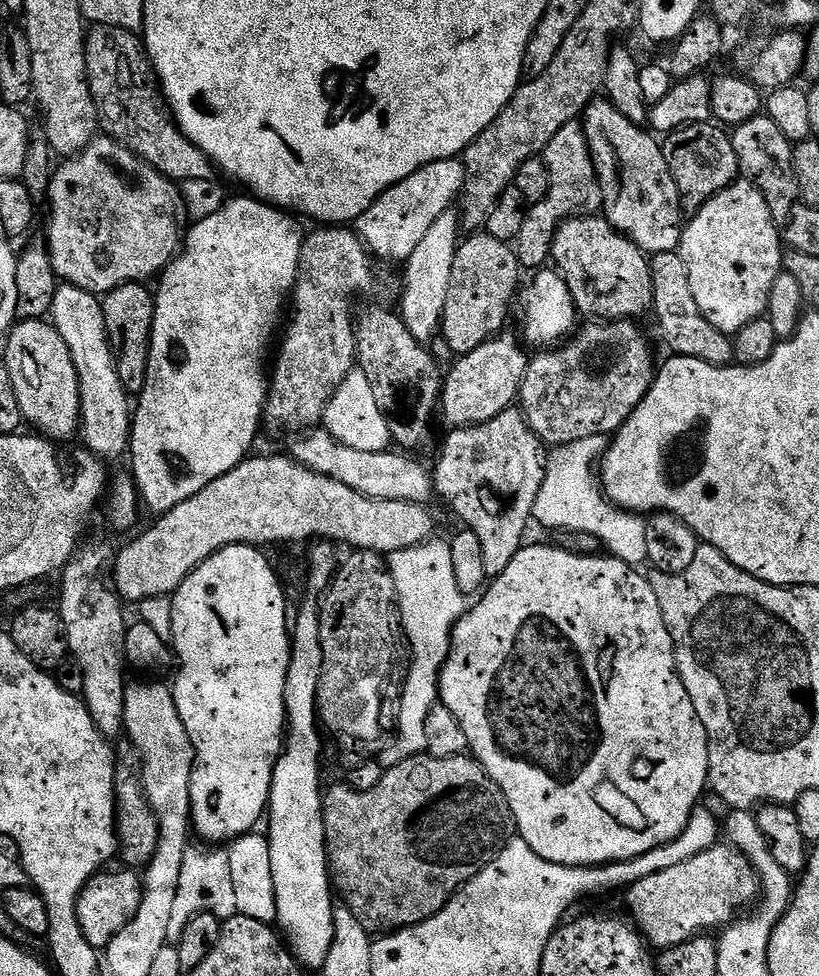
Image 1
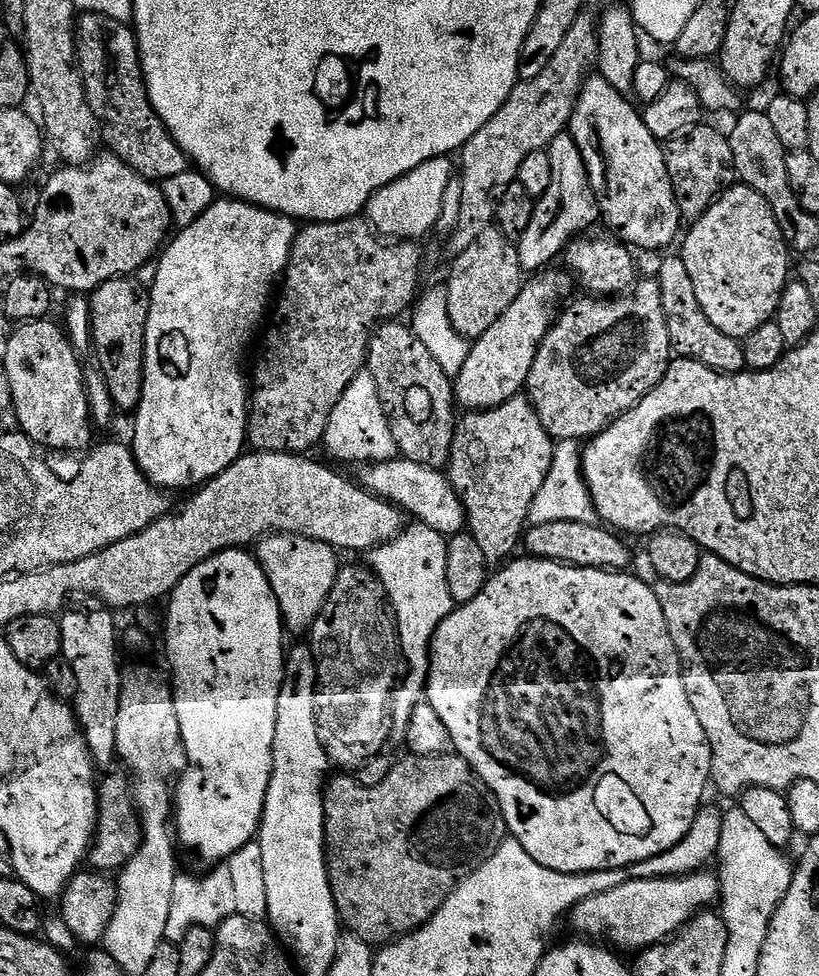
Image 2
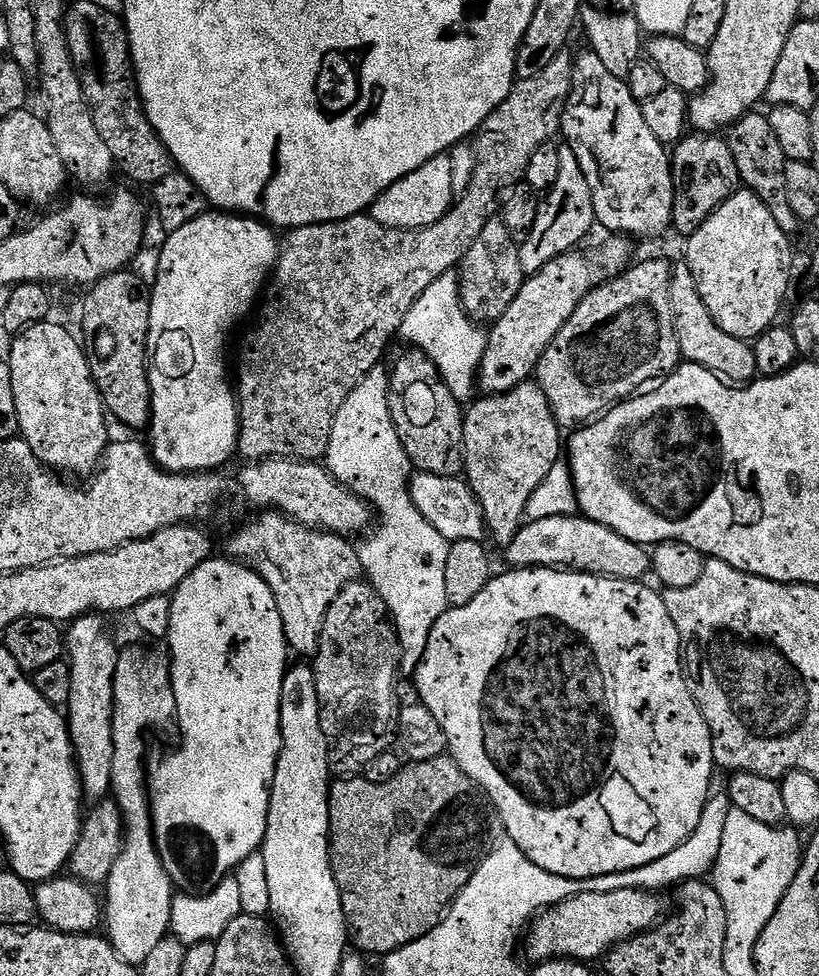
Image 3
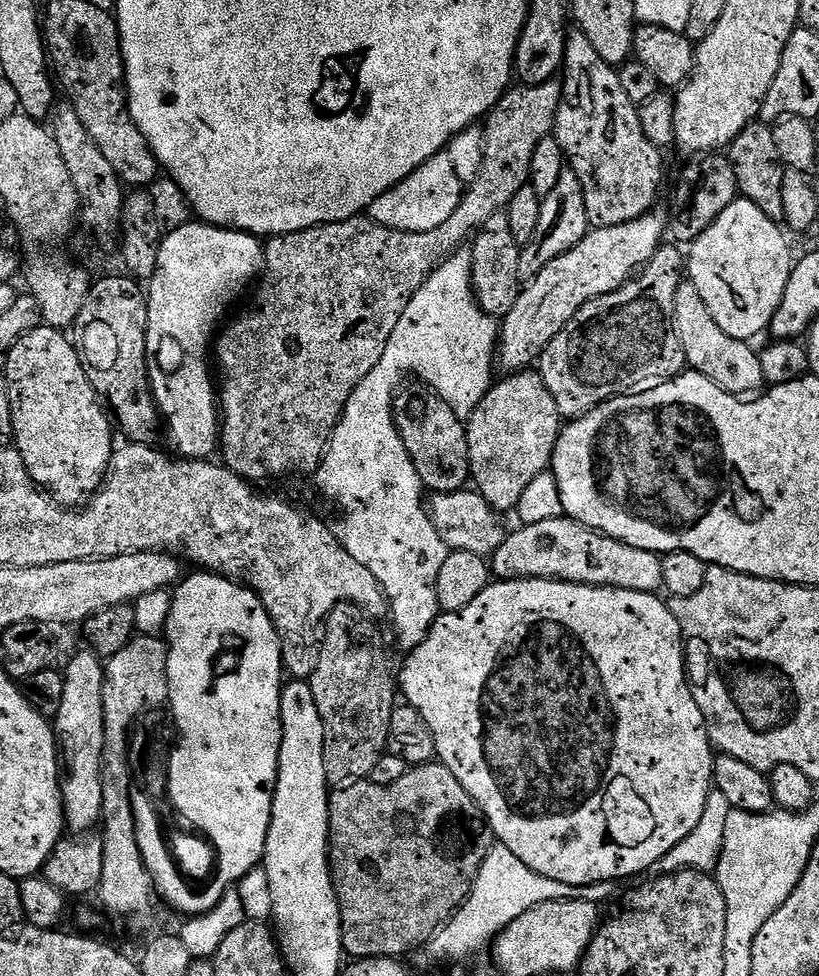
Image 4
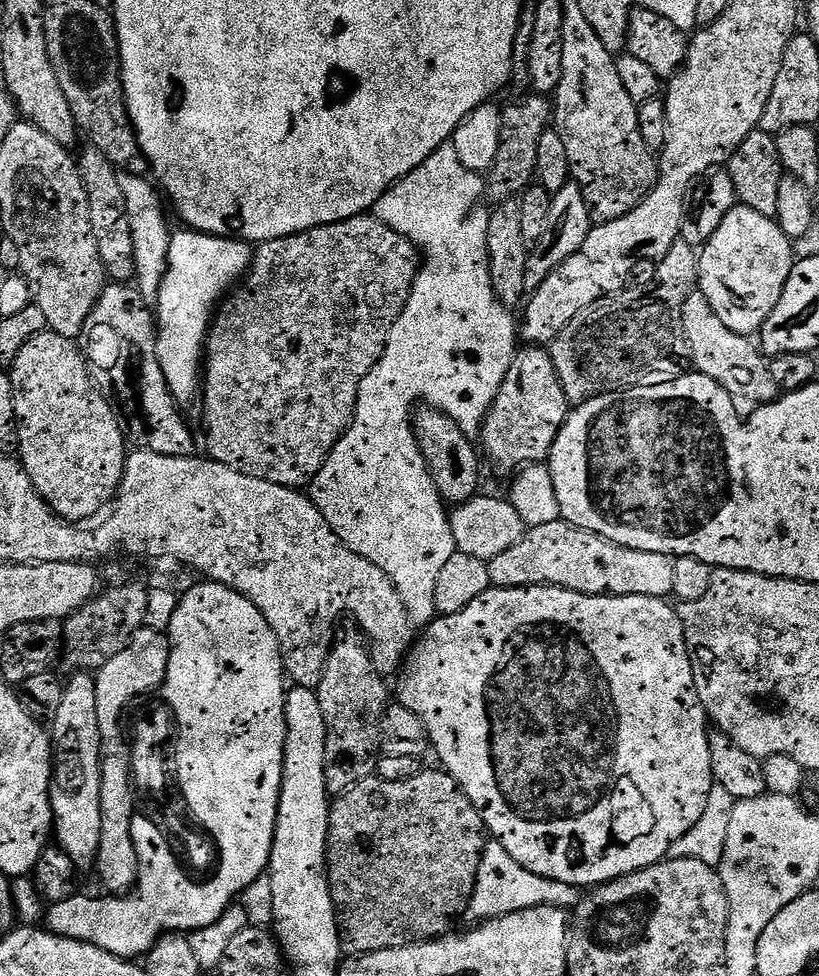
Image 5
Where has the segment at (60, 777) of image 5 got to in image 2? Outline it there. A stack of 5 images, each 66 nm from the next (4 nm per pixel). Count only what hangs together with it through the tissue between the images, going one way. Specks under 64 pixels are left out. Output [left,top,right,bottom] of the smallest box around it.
[59,611,122,765]

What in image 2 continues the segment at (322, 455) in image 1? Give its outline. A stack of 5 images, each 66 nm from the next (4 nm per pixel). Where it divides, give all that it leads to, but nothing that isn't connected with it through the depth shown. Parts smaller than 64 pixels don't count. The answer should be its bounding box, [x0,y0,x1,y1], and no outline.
[358,458,466,538]

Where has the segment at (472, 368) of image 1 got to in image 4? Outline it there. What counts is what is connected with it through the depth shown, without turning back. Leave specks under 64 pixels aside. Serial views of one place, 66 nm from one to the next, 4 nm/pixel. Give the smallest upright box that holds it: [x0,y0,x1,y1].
[498,210,670,373]

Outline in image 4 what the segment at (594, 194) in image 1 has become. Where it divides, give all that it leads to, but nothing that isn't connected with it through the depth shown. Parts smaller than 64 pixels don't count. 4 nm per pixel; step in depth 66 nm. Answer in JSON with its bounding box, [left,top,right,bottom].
[520,170,590,282]

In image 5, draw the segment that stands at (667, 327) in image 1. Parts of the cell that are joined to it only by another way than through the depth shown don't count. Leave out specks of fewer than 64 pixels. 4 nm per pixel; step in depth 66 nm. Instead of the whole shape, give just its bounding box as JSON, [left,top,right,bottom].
[682,290,781,406]

